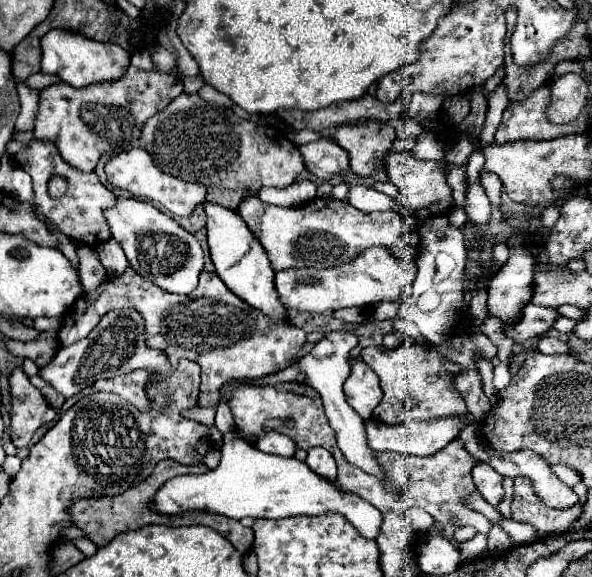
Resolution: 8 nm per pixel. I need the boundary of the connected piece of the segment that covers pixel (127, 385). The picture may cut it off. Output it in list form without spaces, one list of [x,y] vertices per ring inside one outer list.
[[[136,369],[128,375],[96,381],[94,387],[98,391],[116,393],[122,399],[126,399],[128,403],[132,403],[134,407],[146,407],[146,403],[144,403],[144,381],[146,381],[146,377],[152,377],[148,369]]]

